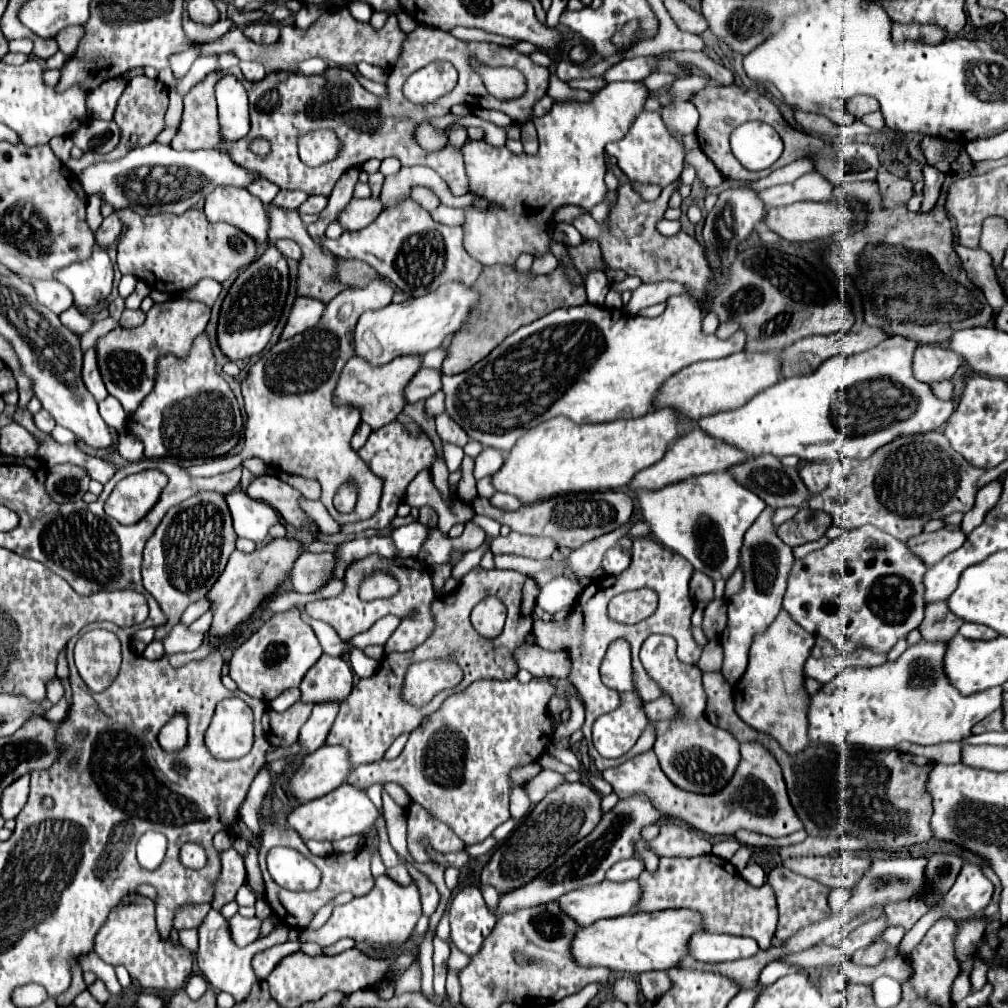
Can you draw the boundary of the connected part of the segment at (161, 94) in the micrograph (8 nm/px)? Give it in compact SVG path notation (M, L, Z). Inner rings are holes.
M135 77L129 81L127 89L123 91L123 95L119 98L117 109L115 109L115 123L119 123L121 127L121 143L117 145L115 151L111 151L109 155L97 155L97 153L85 153L81 159L73 159L69 157L69 161L65 163L73 173L81 173L83 169L87 169L93 163L99 161L107 161L107 159L119 159L123 155L127 155L131 149L141 147L141 145L149 145L157 139L157 135L165 129L165 113L169 107L169 89L157 81L157 79L149 79L149 77Z

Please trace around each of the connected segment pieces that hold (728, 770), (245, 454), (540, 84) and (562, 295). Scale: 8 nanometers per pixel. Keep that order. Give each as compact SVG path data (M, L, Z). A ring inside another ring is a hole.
M651 635L641 647L641 661L649 677L653 677L659 687L673 699L681 711L679 721L657 721L657 741L653 751L659 757L663 773L681 787L683 791L711 795L723 789L737 765L739 765L739 745L737 739L705 719L705 691L701 683L701 671L697 665L685 665L675 655L675 639L667 635Z
M373 279L367 287L345 289L327 303L323 319L313 329L279 341L273 349L265 351L241 383L247 415L243 451L231 457L209 458L195 467L187 467L187 473L191 477L211 477L239 467L249 457L259 457L277 471L317 479L321 483L321 503L337 523L371 519L379 509L381 479L351 449L351 437L361 423L361 411L359 407L337 405L333 391L341 369L355 355L355 323L365 311L389 305L393 293L393 287L385 279ZM347 479L359 483L359 499L355 511L343 515L333 507L333 495Z
M421 25L415 31L407 33L407 39L403 43L401 55L397 59L397 65L391 67L389 79L387 79L387 95L377 97L377 107L369 109L369 93L357 83L355 75L349 69L341 67L331 67L325 69L319 75L301 75L301 73L269 73L261 81L247 81L239 69L233 73L243 87L247 87L249 95L249 113L251 113L251 131L247 137L239 139L237 143L227 143L221 137L221 127L219 127L219 117L217 117L217 103L215 103L215 83L219 81L219 71L213 71L207 75L201 83L197 83L183 99L185 109L183 109L183 121L181 129L171 141L171 147L175 149L223 149L227 155L231 155L231 161L239 163L241 167L247 167L255 171L261 179L269 179L281 189L301 189L309 195L331 195L335 183L347 171L349 167L359 167L369 159L387 159L387 157L397 157L401 161L401 167L411 167L411 165L427 165L435 169L451 187L453 195L465 195L469 193L469 183L467 183L467 173L465 173L465 163L463 163L463 151L461 147L447 145L439 151L425 151L415 139L415 131L421 123L431 123L431 119L445 117L449 115L451 107L457 103L465 103L471 107L485 107L485 109L495 109L501 113L507 113L515 123L525 121L531 115L533 105L547 93L549 87L549 69L541 67L531 61L529 55L513 49L513 47L501 47L497 43L487 43L487 41L461 41L455 39L447 31L439 31L435 27ZM475 53L481 57L481 61L489 67L515 67L523 73L527 81L527 89L521 97L501 101L487 93L481 77L469 67L467 55ZM437 59L447 59L455 65L459 71L459 83L457 87L449 93L437 99L431 105L413 105L409 103L403 93L401 85L405 79L415 73L417 69L425 67L431 61ZM321 127L331 127L343 141L343 147L339 157L335 161L329 161L321 167L307 167L299 155L297 155L297 135L307 133L309 129L321 129ZM255 137L265 137L271 141L271 155L267 157L257 157L247 149L247 143Z
M513 265L485 267L479 279L475 281L473 289L481 293L481 301L475 307L475 311L471 311L467 327L453 335L453 341L447 349L447 357L443 361L445 375L457 375L471 369L477 361L485 359L507 335L517 331L521 325L527 325L559 307L583 305L587 301L585 285L575 285L561 265L549 275L531 275L531 271L519 273Z

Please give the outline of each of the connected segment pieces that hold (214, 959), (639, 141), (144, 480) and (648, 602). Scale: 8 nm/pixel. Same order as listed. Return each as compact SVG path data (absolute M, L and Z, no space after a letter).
M209 911L209 915L205 917L203 925L199 927L199 951L197 951L197 959L199 959L199 969L203 971L205 981L209 983L209 987L213 991L225 991L229 995L233 995L235 1003L241 1003L243 999L247 999L247 995L251 993L251 987L259 981L255 971L253 971L253 957L259 951L265 951L273 945L285 943L289 939L289 927L279 923L275 931L271 931L269 935L257 939L255 943L251 943L249 947L237 947L235 941L231 939L231 931L229 931L229 921L217 913L217 911Z
M643 109L633 125L629 127L627 135L615 143L609 143L607 153L617 159L619 169L629 177L629 181L639 181L639 183L655 183L661 187L671 185L673 181L679 179L683 171L683 147L675 143L675 139L669 135L659 111L647 111Z
M141 471L119 481L105 501L105 513L119 523L137 523L161 493L161 471Z
M635 589L615 595L609 603L609 617L617 623L635 625L651 617L657 607L657 595L651 589Z

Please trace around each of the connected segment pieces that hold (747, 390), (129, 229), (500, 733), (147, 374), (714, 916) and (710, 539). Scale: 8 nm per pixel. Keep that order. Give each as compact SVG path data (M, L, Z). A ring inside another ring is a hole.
M741 351L723 359L699 361L675 373L671 379L667 379L663 391L657 395L657 407L675 407L679 413L689 415L691 419L699 419L741 407L753 395L765 391L781 379L781 359L777 351Z
M195 207L183 215L139 215L131 209L121 209L119 219L123 223L123 233L117 241L119 271L123 275L135 275L151 289L169 295L183 293L205 277L223 283L229 275L257 259L259 243L255 239L233 225L207 221L205 213Z
M515 677L507 681L479 681L471 683L461 693L451 695L443 701L441 709L429 715L417 729L411 733L405 749L393 761L379 761L359 765L347 777L349 783L359 787L369 787L371 783L399 783L409 793L409 797L419 803L423 809L433 815L433 819L445 823L465 845L481 843L489 837L501 823L509 819L509 775L513 769L527 763L539 761L543 751L547 751L553 741L553 721L547 709L551 697L557 695L557 689L551 681L529 681L519 683Z
M171 299L159 305L153 305L147 313L147 319L141 327L123 329L117 327L107 335L99 337L95 343L97 351L97 365L103 377L103 383L115 399L123 405L125 413L131 417L147 393L153 389L153 375L155 375L155 361L161 353L173 353L185 357L191 349L193 339L205 329L209 321L207 305L199 301L187 299ZM109 357L109 367L107 367Z
M701 855L691 859L661 857L657 873L651 875L643 871L639 883L643 887L639 911L681 909L681 907L693 909L703 915L707 931L751 937L759 943L763 951L771 949L771 939L777 927L775 893L767 883L763 887L753 887L747 881L743 881L737 869L729 861L717 855Z
M729 471L705 473L657 491L641 491L637 499L653 537L711 579L727 579L737 569L743 535L765 509L763 499L743 487Z

